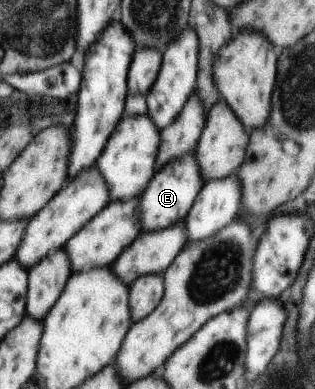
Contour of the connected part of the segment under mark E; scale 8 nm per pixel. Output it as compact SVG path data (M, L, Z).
M192 153L182 155L181 158L169 161L162 169L156 169L148 188L138 198L140 202L140 236L142 232L150 233L169 228L187 217L188 208L193 207L196 194L200 189L198 168Z

